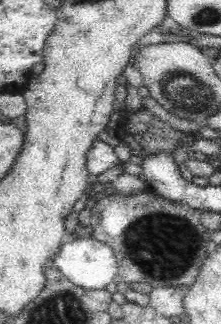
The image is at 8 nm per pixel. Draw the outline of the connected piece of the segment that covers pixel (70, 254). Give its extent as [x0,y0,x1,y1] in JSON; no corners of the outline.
[52,234,117,291]

